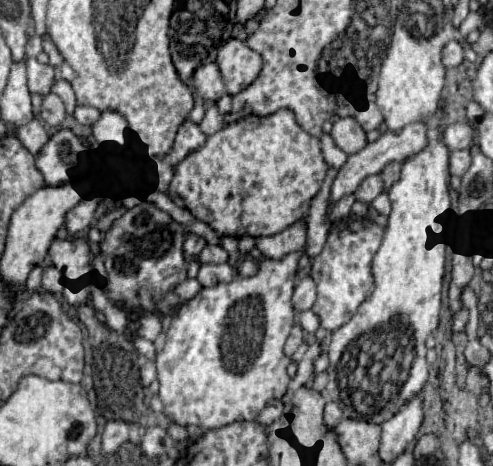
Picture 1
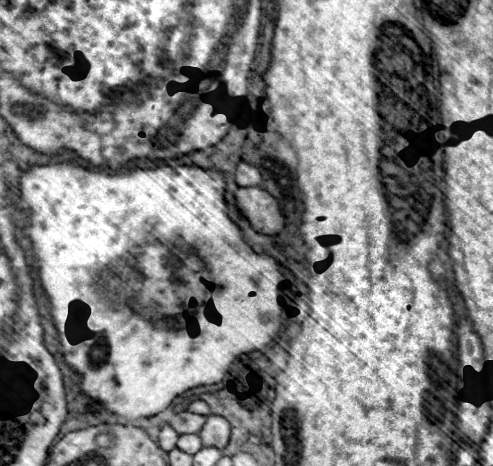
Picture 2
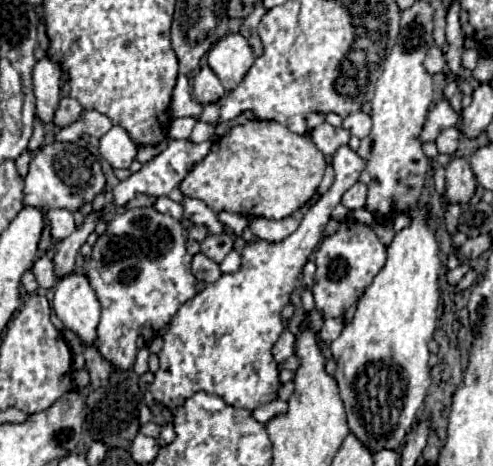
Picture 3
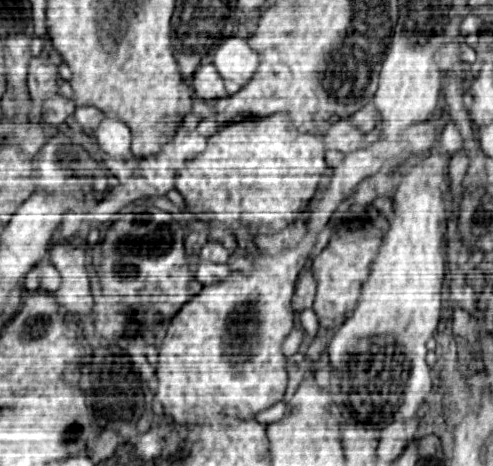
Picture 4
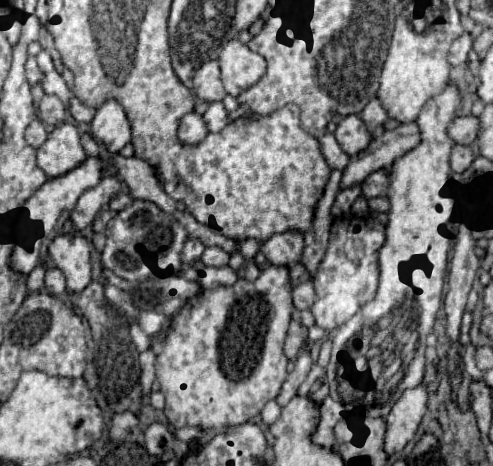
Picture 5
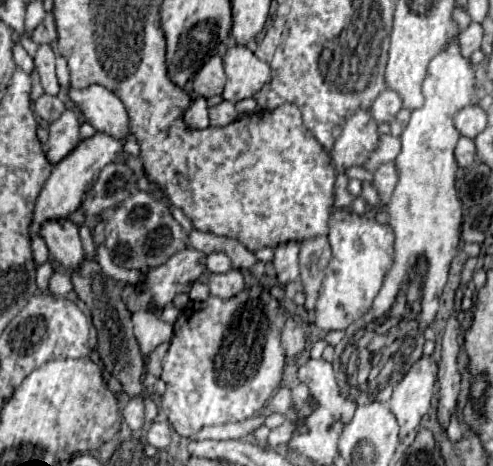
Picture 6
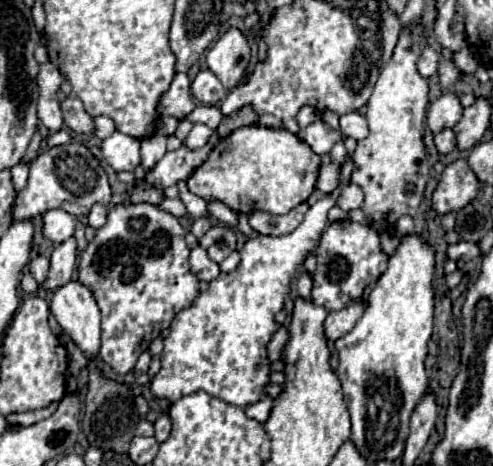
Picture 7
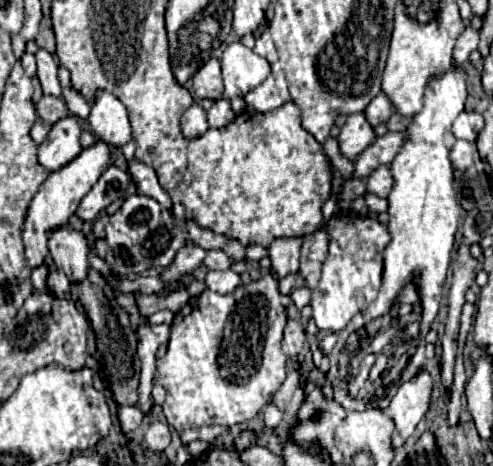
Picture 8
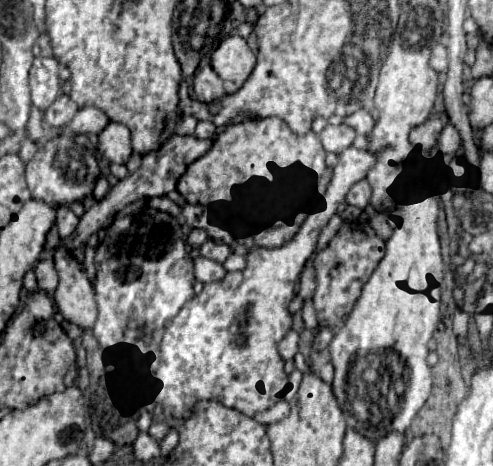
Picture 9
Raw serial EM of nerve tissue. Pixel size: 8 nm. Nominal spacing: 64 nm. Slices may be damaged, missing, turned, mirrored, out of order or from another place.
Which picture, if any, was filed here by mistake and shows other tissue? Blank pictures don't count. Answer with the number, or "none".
2

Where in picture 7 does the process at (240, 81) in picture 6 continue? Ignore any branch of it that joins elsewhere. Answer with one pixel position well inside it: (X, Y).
(229, 57)

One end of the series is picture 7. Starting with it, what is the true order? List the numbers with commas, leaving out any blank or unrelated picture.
7, 3, 9, 4, 1, 5, 8, 6

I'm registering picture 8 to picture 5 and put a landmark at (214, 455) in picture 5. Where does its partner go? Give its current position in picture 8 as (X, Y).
(214, 455)

